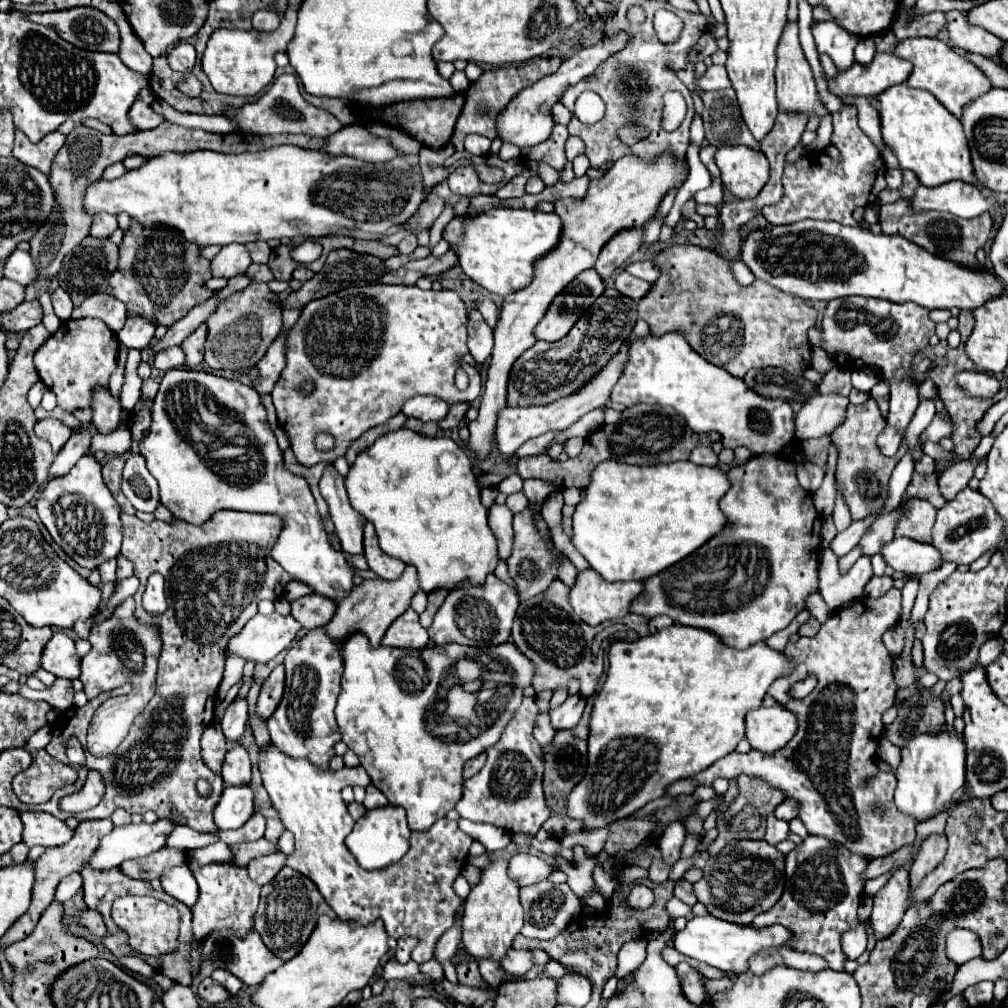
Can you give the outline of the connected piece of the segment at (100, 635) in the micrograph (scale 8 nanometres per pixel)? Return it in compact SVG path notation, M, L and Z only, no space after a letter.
M124 600L114 614L94 626L88 636L92 650L82 658L82 674L80 680L84 684L84 692L88 700L96 698L100 692L114 690L124 684L132 684L136 694L144 692L146 700L154 696L156 682L156 664L158 664L158 630L146 628L134 618L134 600Z

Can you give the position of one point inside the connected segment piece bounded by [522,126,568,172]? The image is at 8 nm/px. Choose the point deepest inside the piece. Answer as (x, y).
(552, 150)

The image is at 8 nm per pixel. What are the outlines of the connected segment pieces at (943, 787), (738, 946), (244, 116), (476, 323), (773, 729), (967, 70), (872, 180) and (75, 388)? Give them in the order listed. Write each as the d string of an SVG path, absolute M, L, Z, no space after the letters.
M946 724L938 730L938 732L924 732L914 736L912 740L908 740L902 746L902 758L900 764L896 768L896 778L898 778L898 786L896 786L896 806L900 808L900 812L910 814L914 820L922 820L926 816L936 816L944 804L950 802L952 794L964 784L964 774L966 774L966 744L964 738L956 732L956 728L948 728Z
M694 916L688 920L684 930L674 932L674 948L698 962L714 966L718 970L734 970L744 972L748 968L748 958L762 948L778 948L790 940L790 930L782 926L770 926L762 930L754 930L754 926L742 928L738 924L726 924L722 920L714 920L712 916Z
M282 74L274 80L272 88L254 104L246 104L242 106L236 114L228 112L226 114L230 120L236 120L240 124L240 128L244 132L250 134L310 134L310 136L332 136L334 132L338 132L342 128L342 122L332 116L326 110L320 110L312 104L308 104L300 90L298 90L298 82L292 74Z
M472 310L468 318L468 350L478 364L486 364L488 356L492 354L492 344L494 344L492 334L494 332L484 322L482 314L478 310Z
M754 708L746 714L746 738L754 750L774 752L782 748L796 732L798 720L784 708Z
M908 38L908 40L898 42L894 54L910 60L914 64L914 70L912 70L906 84L912 86L912 88L926 90L932 96L936 96L936 100L956 118L962 116L964 106L972 104L976 98L980 98L982 94L992 90L992 82L988 80L988 76L982 70L978 70L972 62L968 62L964 56L956 54L952 50L952 46L946 44L944 40L938 40L938 38Z
M844 104L832 114L831 143L840 150L840 160L834 160L828 154L808 152L796 162L786 162L782 176L782 200L760 210L772 226L794 224L806 218L834 220L846 226L856 226L852 212L858 206L876 203L880 190L886 188L886 164L874 142L860 130L856 114L854 104Z
M80 318L64 322L56 334L36 352L34 364L40 380L56 394L58 406L74 412L80 408L90 408L92 388L96 384L108 386L110 374L116 370L118 338L116 334L98 318Z

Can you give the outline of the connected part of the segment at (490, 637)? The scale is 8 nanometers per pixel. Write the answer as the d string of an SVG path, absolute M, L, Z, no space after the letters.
M490 574L484 588L468 586L450 592L440 610L436 612L434 622L428 628L428 634L436 644L456 642L462 646L478 646L478 648L498 646L510 638L516 608L518 608L516 590L498 580L494 574Z

